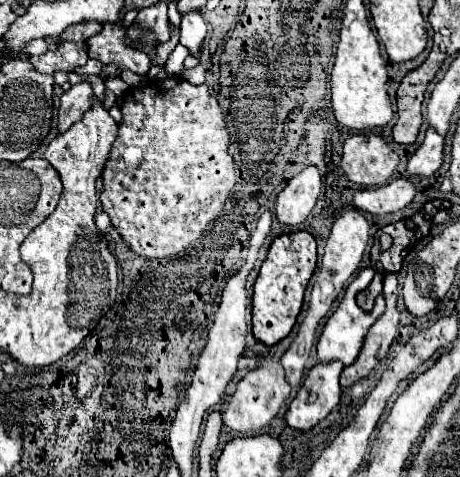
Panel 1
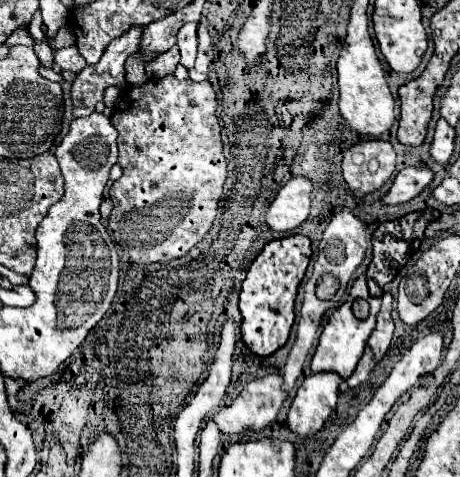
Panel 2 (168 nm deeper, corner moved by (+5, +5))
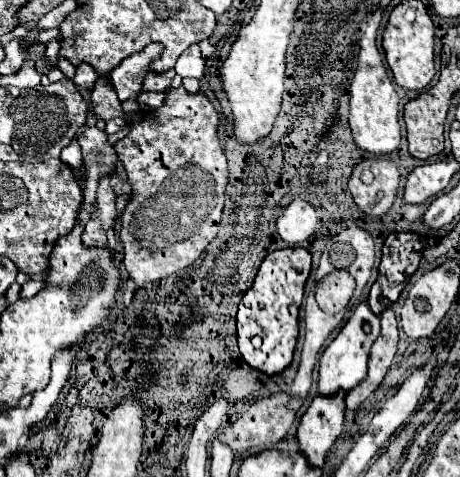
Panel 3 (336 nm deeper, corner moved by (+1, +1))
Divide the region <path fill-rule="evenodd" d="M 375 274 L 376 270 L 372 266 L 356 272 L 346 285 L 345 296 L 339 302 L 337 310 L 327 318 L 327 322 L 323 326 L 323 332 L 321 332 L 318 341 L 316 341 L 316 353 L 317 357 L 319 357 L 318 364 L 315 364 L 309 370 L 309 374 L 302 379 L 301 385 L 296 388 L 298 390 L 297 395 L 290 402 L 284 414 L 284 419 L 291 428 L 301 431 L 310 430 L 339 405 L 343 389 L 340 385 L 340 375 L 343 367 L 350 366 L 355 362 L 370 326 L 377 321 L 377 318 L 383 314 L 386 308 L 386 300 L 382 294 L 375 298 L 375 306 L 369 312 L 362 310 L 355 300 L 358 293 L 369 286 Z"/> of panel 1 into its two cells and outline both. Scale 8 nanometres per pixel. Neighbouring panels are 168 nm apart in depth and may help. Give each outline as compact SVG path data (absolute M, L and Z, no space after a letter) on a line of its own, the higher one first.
M369 266L368 268L363 268L356 272L354 277L346 285L345 296L339 302L339 306L336 308L337 310L327 318L327 322L323 326L323 332L321 332L318 341L316 341L316 353L317 357L319 357L318 362L337 360L342 362L344 366L350 366L350 364L355 362L370 326L377 321L377 318L383 314L386 308L386 300L382 294L379 294L375 298L375 306L369 312L362 310L355 300L358 293L369 286L375 274L376 270L374 267Z
M332 360L331 362L318 362L309 370L309 374L302 379L301 385L296 388L298 390L297 395L290 402L284 414L288 426L301 431L310 430L339 405L343 389L340 385L340 375L343 367L342 362Z

